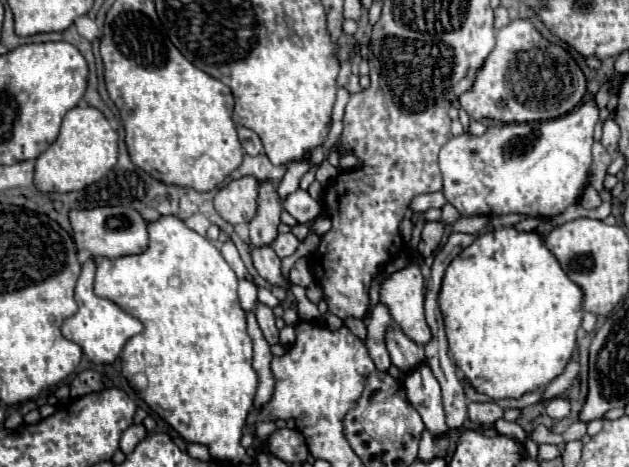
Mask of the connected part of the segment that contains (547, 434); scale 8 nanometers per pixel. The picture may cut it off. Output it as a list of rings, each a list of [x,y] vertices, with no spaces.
[[[538,425],[538,427],[536,427],[536,431],[528,433],[528,439],[538,441],[538,443],[550,443],[550,445],[560,445],[560,443],[564,443],[564,439],[562,439],[560,435],[556,435],[556,433],[548,431],[544,425]]]

